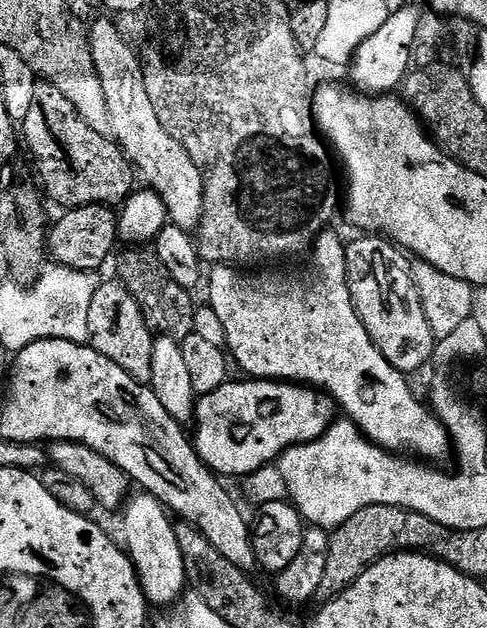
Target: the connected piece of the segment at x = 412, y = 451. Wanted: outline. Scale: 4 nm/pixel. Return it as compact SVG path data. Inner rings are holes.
M324 229L316 237L315 245L309 252L311 260L300 271L287 271L284 275L254 275L251 272L254 270L240 269L235 265L215 265L210 268L206 280L206 302L213 313L217 313L217 321L221 321L225 329L226 350L234 362L235 359L239 362L244 376L310 385L330 395L342 414L354 421L359 430L384 451L406 453L423 461L443 459L452 450L451 438L447 436L447 430L435 416L434 410L419 404L418 397L407 384L408 376L389 365L381 349L377 349L369 337L349 293L347 243L331 230Z

